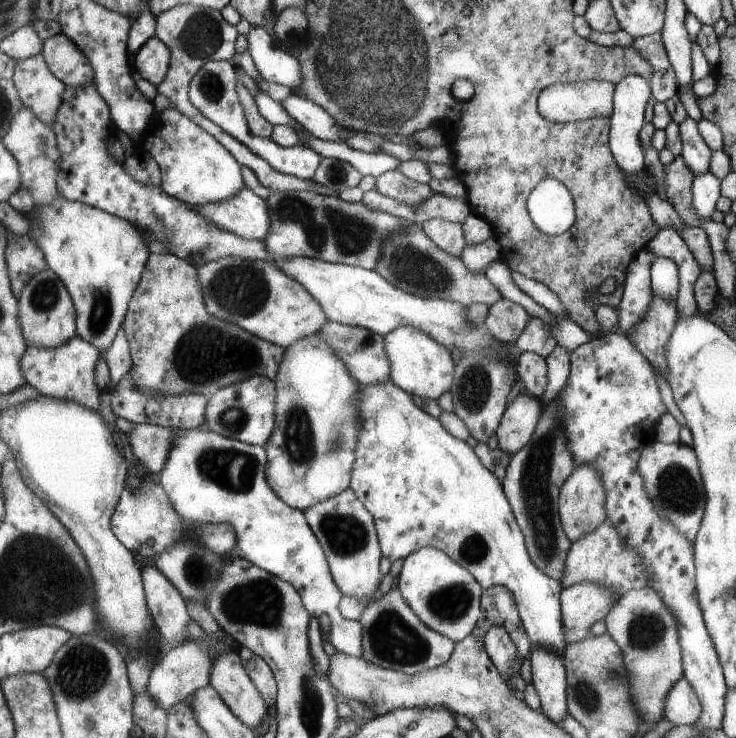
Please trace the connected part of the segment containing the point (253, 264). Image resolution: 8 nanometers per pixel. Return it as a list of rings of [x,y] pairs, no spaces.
[[[228,255],[197,267],[197,273],[210,314],[285,349],[298,339],[318,333],[328,321],[313,294],[272,261]]]

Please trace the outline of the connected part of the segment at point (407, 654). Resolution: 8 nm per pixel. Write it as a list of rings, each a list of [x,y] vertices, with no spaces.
[[[392,588],[382,598],[372,600],[358,620],[363,626],[363,658],[379,667],[401,670],[407,675],[444,664],[452,656],[456,646],[451,638],[432,630],[414,614],[399,588]]]

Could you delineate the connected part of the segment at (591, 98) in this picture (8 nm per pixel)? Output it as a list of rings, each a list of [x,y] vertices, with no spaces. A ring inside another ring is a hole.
[[[608,80],[555,82],[540,91],[537,98],[539,113],[550,122],[575,123],[589,118],[611,117],[614,107],[615,84]]]

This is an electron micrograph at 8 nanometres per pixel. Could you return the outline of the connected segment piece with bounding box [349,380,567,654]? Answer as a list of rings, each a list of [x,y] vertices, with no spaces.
[[[391,380],[375,385],[362,385],[362,388],[364,388],[364,393],[357,398],[357,406],[361,408],[361,428],[360,434],[358,434],[355,464],[349,487],[356,491],[357,497],[365,503],[365,506],[372,512],[373,518],[376,520],[375,527],[378,538],[380,539],[382,554],[393,562],[394,560],[398,560],[398,558],[405,559],[410,553],[416,552],[426,545],[443,550],[447,555],[450,555],[450,558],[454,559],[454,562],[461,563],[463,567],[466,567],[466,570],[469,570],[470,574],[473,574],[474,578],[481,583],[483,589],[492,585],[504,585],[508,587],[508,590],[514,595],[522,624],[528,638],[531,640],[531,644],[536,645],[538,648],[544,647],[549,651],[564,654],[567,644],[565,641],[563,614],[561,613],[562,586],[558,580],[550,578],[532,561],[525,542],[525,535],[521,530],[516,515],[513,513],[512,504],[505,494],[504,482],[489,467],[484,465],[481,459],[478,458],[476,451],[466,441],[458,440],[455,436],[452,436],[437,418],[434,418],[427,411],[423,411],[413,401],[411,394],[402,390],[401,387],[396,386]]]

